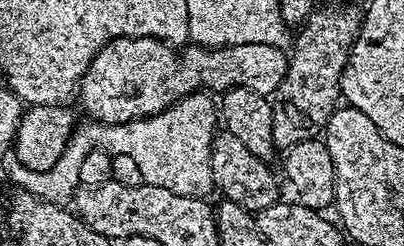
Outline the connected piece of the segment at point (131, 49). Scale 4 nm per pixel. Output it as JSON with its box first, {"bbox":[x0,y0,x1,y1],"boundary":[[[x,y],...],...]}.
{"bbox":[78,40,288,124],"boundary":[[[166,40],[162,45],[151,45],[151,41],[119,41],[119,45],[111,45],[111,49],[95,61],[95,69],[91,69],[87,85],[83,85],[78,104],[83,106],[92,121],[124,124],[135,118],[157,116],[183,97],[202,89],[226,91],[238,87],[257,89],[264,95],[271,95],[287,71],[288,58],[282,48],[265,43],[224,44],[211,48],[215,49],[191,45],[180,51],[179,58],[175,58],[172,46]]]}

